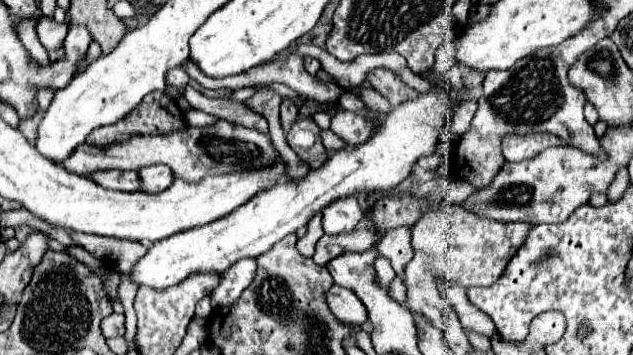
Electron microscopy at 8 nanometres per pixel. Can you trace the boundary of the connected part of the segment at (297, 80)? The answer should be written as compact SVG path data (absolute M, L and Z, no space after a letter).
M289 55L289 57L285 57L285 59L277 59L277 61L269 63L269 65L251 69L249 73L239 73L237 77L225 77L225 79L211 79L211 77L201 75L199 69L193 67L189 61L187 61L187 73L189 73L189 77L193 77L199 85L203 85L203 87L207 87L207 89L215 89L215 91L217 91L217 89L231 89L231 91L233 91L233 89L241 89L241 87L269 85L269 83L277 81L277 83L283 83L283 85L291 87L295 93L299 93L299 97L301 97L305 103L309 103L309 101L313 101L313 103L325 103L325 101L337 101L337 99L341 97L341 89L337 87L337 83L331 83L331 91L329 91L329 83L319 81L315 75L309 75L309 73L305 71L305 67L303 67L303 57L299 57L299 55Z

